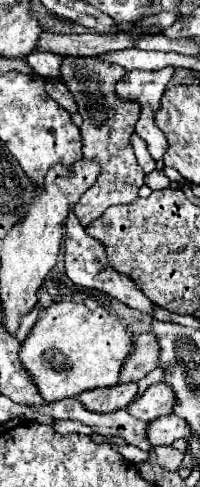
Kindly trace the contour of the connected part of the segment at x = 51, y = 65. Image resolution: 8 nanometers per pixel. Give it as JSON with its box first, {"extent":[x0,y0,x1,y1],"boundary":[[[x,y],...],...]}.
{"extent":[26,50,62,82],"boundary":[[[34,50],[26,60],[36,74],[40,74],[44,78],[54,78],[56,82],[62,82],[58,76],[58,72],[62,68],[62,56],[52,54],[52,52],[36,52]]]}

